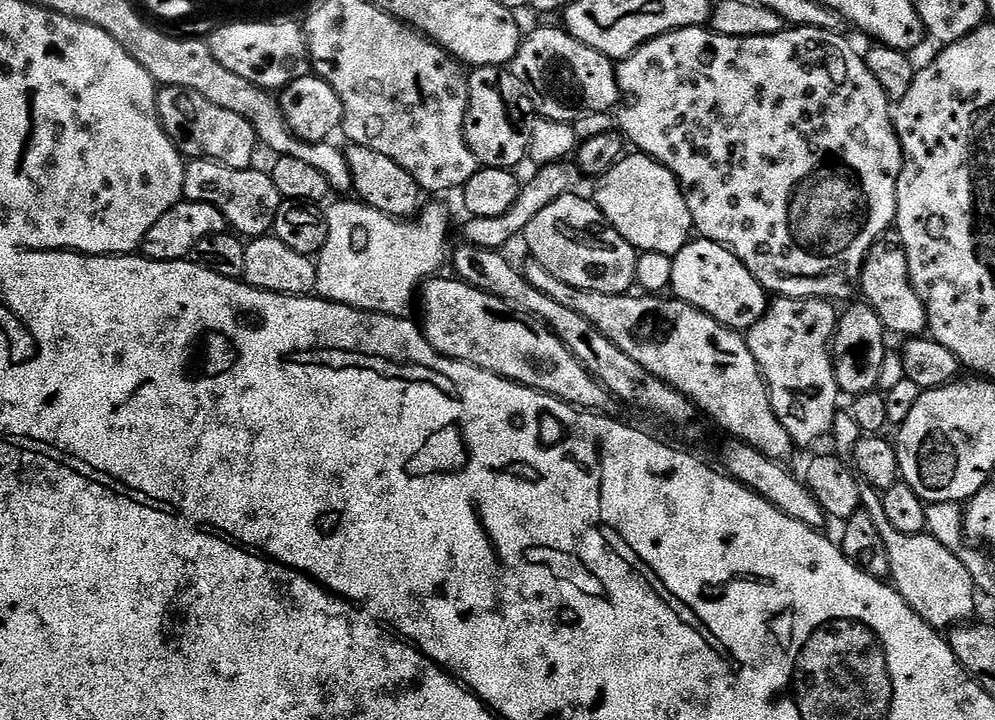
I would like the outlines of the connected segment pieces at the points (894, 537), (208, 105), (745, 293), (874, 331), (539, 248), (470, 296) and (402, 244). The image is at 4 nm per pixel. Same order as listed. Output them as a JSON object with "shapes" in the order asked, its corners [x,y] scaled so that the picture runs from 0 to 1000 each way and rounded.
{"shapes":[[[[867,667],[863,672],[863,689],[867,710],[874,714],[882,742],[890,761],[893,801],[897,815],[917,846],[942,875],[972,863],[979,847],[981,815],[977,799],[967,785],[960,767],[947,758],[932,739],[923,743],[908,742],[895,729],[891,718],[885,682]]],[[[162,121],[157,129],[157,151],[167,186],[182,217],[193,222],[215,222],[228,233],[254,232],[259,196],[257,182],[247,164],[239,164],[239,158],[223,153],[223,147],[215,147],[211,136],[190,122]]],[[[707,331],[692,333],[691,340],[675,357],[673,406],[678,415],[697,424],[723,450],[741,458],[751,458],[760,450],[774,419],[773,407],[735,347]]],[[[871,419],[863,421],[853,421],[853,428],[843,435],[840,465],[836,468],[836,507],[840,515],[840,535],[852,553],[865,550],[867,544],[881,543],[880,532],[883,531],[884,515],[888,511],[888,449]]],[[[572,269],[553,281],[549,292],[537,301],[529,314],[525,333],[531,338],[534,360],[553,375],[557,386],[565,386],[578,400],[601,403],[605,408],[626,411],[636,404],[639,394],[640,346],[633,342],[617,319],[615,310],[603,296],[594,276],[586,278]]],[[[434,386],[425,396],[424,460],[437,489],[487,511],[508,528],[528,533],[538,544],[559,550],[584,569],[611,569],[617,561],[610,544],[566,475],[537,439],[521,432],[505,414],[472,397],[467,389]]],[[[342,275],[339,283],[329,285],[330,329],[317,363],[317,404],[335,422],[405,440],[414,422],[414,410],[417,406],[419,410],[423,396],[448,367],[446,332],[450,328],[450,294],[442,283],[431,289],[429,285],[420,303],[411,308],[350,276],[354,275]]]]}

